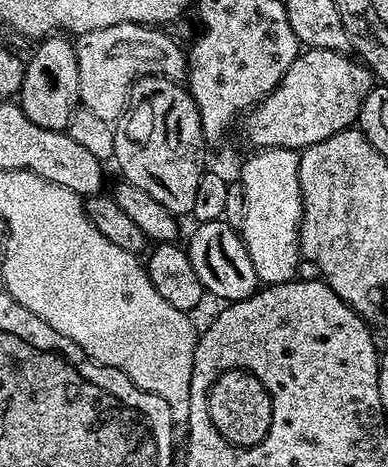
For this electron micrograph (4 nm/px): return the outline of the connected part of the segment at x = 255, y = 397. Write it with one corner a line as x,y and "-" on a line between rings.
227,364
227,368
219,368
219,372
211,376
207,401
209,418
225,443
252,448
271,436
271,424
275,424
275,396
271,396
267,380
263,380
255,368
247,368
247,364

